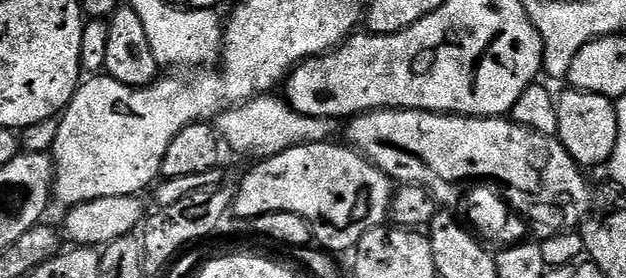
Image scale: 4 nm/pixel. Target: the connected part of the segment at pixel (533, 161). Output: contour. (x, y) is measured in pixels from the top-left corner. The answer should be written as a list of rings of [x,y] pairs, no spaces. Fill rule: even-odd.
[[[371,110],[368,114],[355,115],[346,123],[345,134],[346,130],[346,141],[388,178],[399,184],[418,183],[436,199],[452,197],[452,183],[466,175],[492,174],[503,178],[509,197],[517,204],[517,212],[523,214],[539,236],[575,230],[592,213],[591,186],[583,175],[586,173],[558,137],[538,134],[510,117],[469,118],[466,114],[434,114],[428,110]]]

